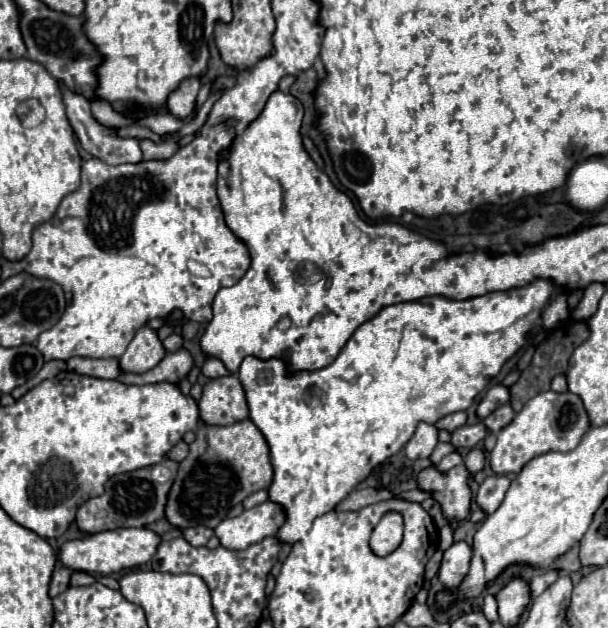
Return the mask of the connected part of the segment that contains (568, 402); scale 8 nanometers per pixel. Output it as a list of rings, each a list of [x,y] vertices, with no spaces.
[[[553,390],[541,392],[531,398],[519,414],[497,434],[497,444],[489,454],[489,464],[495,474],[519,474],[523,466],[545,452],[569,452],[573,450],[581,436],[591,428],[583,402],[577,394],[565,392],[557,394]]]

